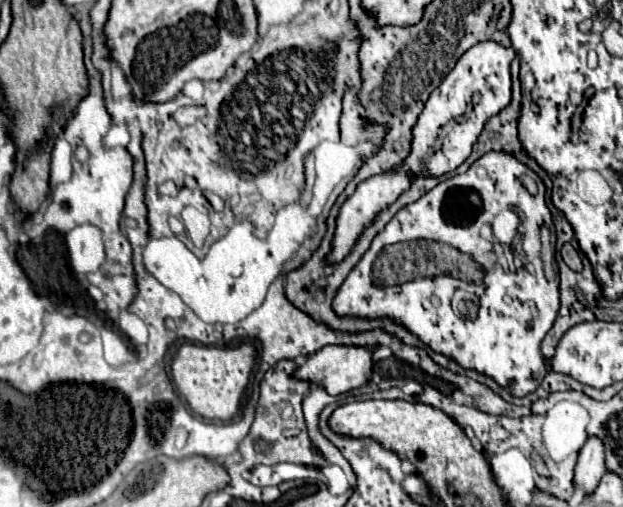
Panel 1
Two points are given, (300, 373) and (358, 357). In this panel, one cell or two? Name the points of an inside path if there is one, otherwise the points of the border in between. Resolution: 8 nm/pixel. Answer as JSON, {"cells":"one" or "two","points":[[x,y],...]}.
{"cells":"one","points":[[333,362],[359,362]]}

